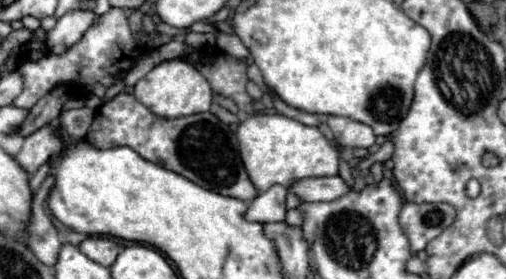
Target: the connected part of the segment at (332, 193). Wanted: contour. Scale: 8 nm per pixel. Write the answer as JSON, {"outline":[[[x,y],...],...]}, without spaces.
{"outline":[[[339,176],[303,178],[303,180],[297,180],[295,184],[289,186],[289,192],[299,196],[305,202],[329,202],[329,200],[343,196],[349,190],[351,188]]]}

